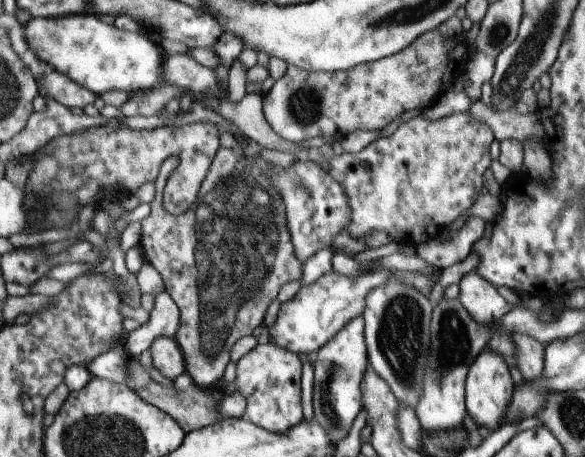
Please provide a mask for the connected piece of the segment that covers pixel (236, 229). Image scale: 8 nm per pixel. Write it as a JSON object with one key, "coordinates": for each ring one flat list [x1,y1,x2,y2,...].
{"coordinates":[[238,144,235,148,226,149,220,147,215,153,216,156,208,169,207,175,201,184,196,202,183,214,176,217,171,217,170,213,164,208,163,197,164,187,168,177,173,173,173,170,178,166,179,159,177,156,168,157,160,167,157,179,154,181,156,187,155,199,150,203,150,214,141,222,142,233,140,238,140,245,143,249,143,259,147,260,160,274,164,281,165,291,173,298,173,301,180,309,180,324,176,333,175,341,181,348,181,353,184,354,184,362,186,365,186,373,191,376,193,384,196,388,201,390,210,391,211,388,223,377,225,373,225,367,229,363,229,351,238,339,245,337,245,335,252,335,253,329,258,324,263,324,265,312,267,308,278,297,278,293,281,291,283,285,287,282,296,280,302,275,303,264,295,257,294,247,290,238,289,230,286,226,285,208,282,202,282,197,279,192,272,185,272,172,270,169,273,165,268,164,263,167,259,165,260,159,246,159,243,155,243,148,241,144]]}

